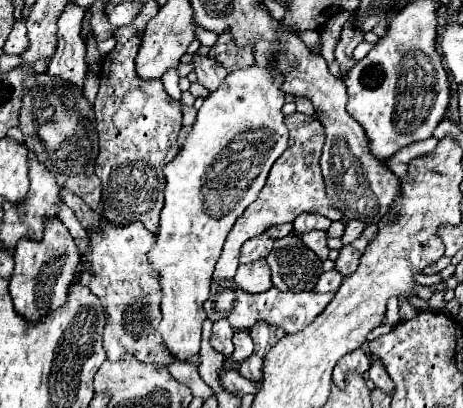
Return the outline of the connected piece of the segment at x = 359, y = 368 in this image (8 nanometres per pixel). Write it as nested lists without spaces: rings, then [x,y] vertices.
[[[358,349],[354,353],[348,353],[342,361],[338,361],[338,365],[334,367],[334,383],[344,389],[346,387],[346,375],[348,373],[366,373],[370,367],[370,357]]]

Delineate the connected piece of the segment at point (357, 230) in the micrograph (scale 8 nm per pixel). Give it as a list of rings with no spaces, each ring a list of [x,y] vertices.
[[[353,219],[349,221],[345,226],[345,232],[342,236],[342,243],[344,245],[348,245],[358,239],[363,230],[365,229],[366,224],[358,219]]]

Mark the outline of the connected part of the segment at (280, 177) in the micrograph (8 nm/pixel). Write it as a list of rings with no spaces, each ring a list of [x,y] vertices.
[[[296,111],[294,115],[286,117],[284,123],[288,127],[288,147],[282,153],[282,157],[272,165],[268,181],[262,187],[258,199],[246,207],[246,211],[238,217],[238,221],[230,229],[226,243],[224,243],[224,249],[222,249],[222,255],[216,263],[212,281],[232,279],[236,269],[238,269],[240,247],[244,245],[244,241],[248,241],[254,235],[264,233],[270,225],[278,225],[278,223],[286,223],[286,221],[292,223],[304,211],[320,213],[332,221],[342,219],[342,213],[338,209],[334,209],[326,197],[324,179],[320,173],[320,165],[318,165],[320,155],[322,155],[322,147],[324,147],[324,129],[322,129],[320,121],[314,115],[304,115],[304,113]]]

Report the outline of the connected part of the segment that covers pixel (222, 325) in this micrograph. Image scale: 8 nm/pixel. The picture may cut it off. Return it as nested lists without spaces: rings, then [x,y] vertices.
[[[220,319],[220,321],[216,321],[214,327],[212,327],[212,339],[210,339],[210,343],[212,343],[212,347],[214,347],[216,351],[220,351],[222,355],[232,355],[232,351],[234,351],[232,335],[234,335],[232,325],[230,325],[226,319]]]

